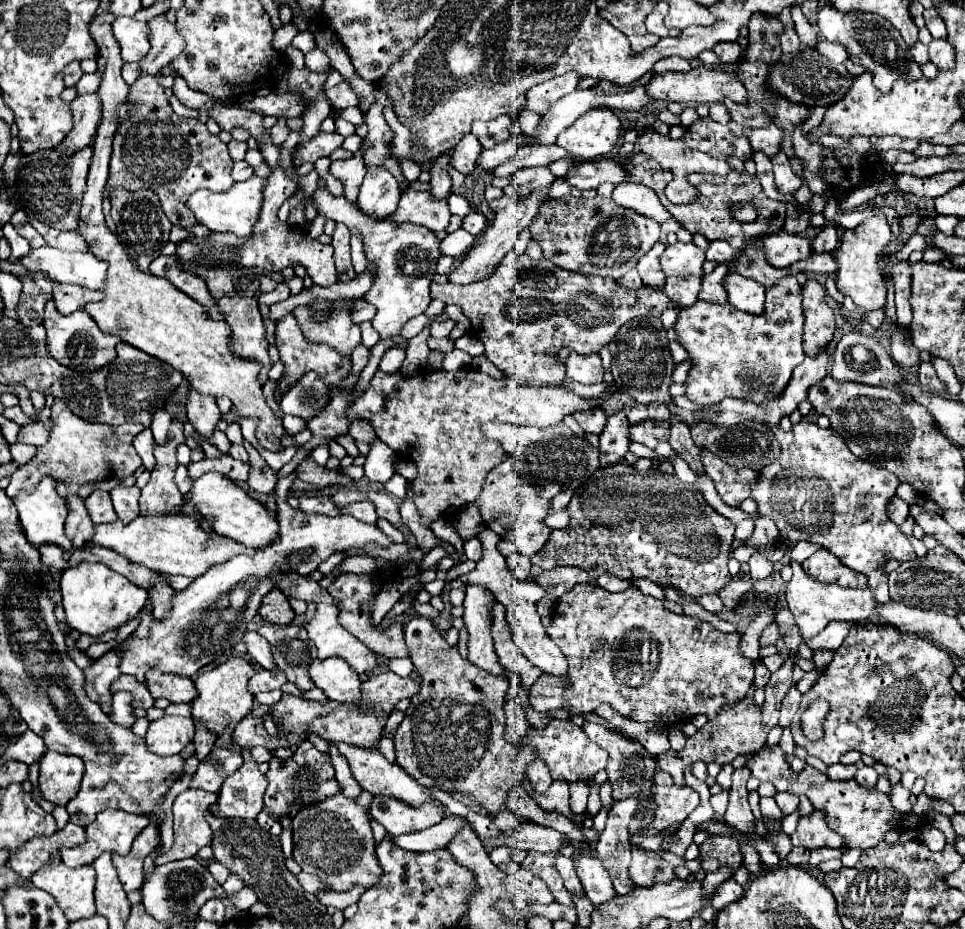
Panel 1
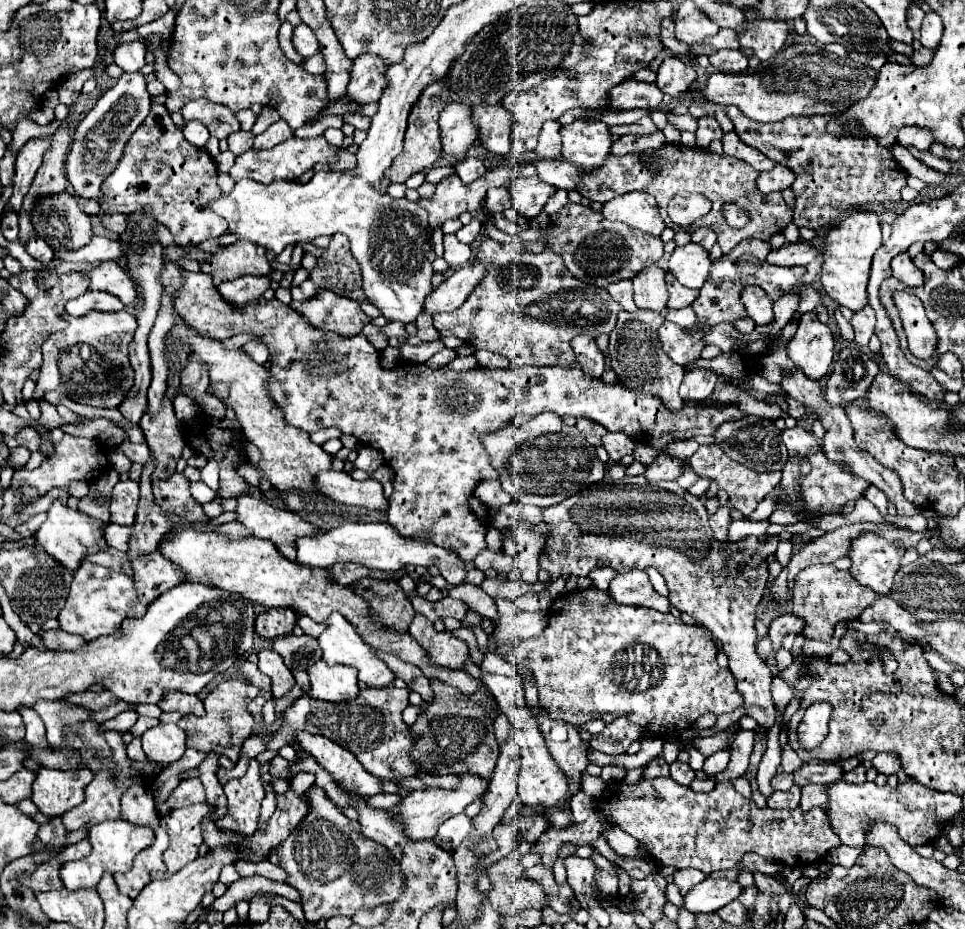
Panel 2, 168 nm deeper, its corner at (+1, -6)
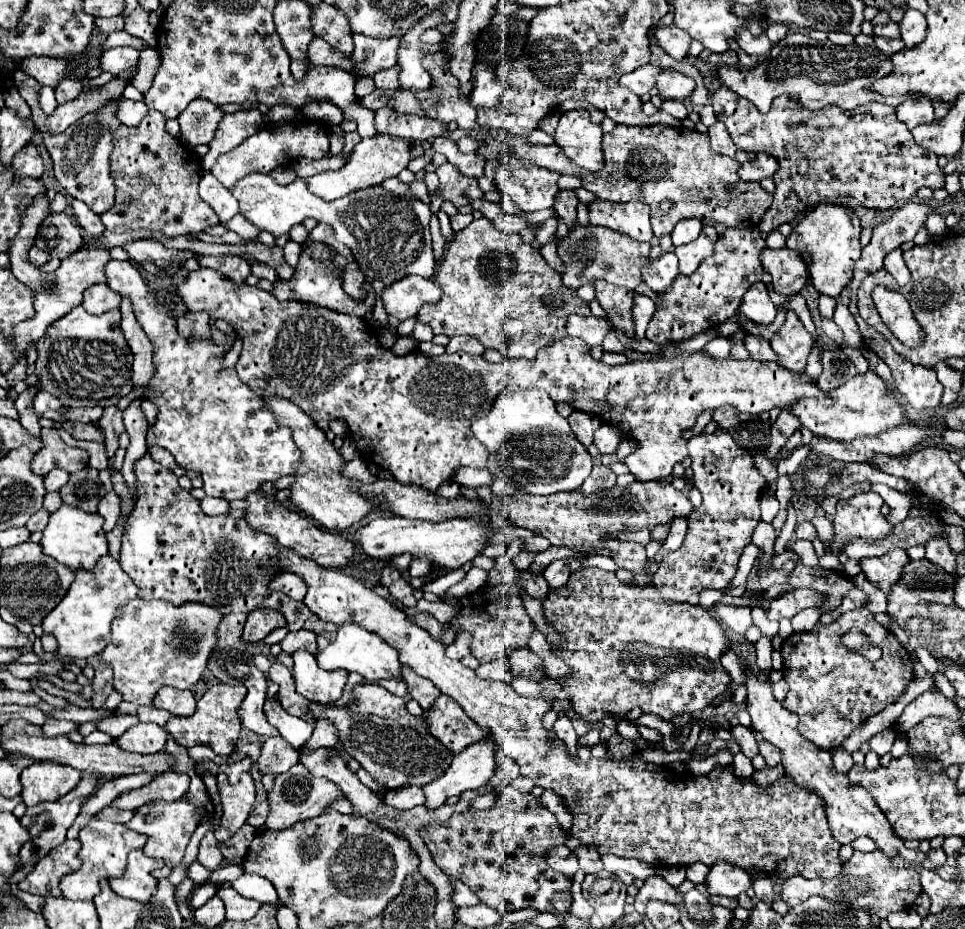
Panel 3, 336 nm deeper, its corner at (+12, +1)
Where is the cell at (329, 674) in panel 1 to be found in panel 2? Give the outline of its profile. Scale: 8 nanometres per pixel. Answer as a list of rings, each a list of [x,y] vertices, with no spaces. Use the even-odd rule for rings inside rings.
[[[322,659],[308,669],[310,697],[320,701],[352,701],[358,695],[356,669],[346,665],[326,665]]]

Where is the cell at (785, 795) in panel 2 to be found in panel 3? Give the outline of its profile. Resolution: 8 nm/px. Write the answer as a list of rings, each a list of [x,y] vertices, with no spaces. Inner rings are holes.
[[[779,764],[779,766],[775,766],[775,768],[763,768],[763,770],[755,770],[755,774],[753,774],[753,780],[761,786],[761,788],[767,788],[769,784],[773,784],[777,778],[781,778],[785,774],[785,768],[783,768],[783,764]]]

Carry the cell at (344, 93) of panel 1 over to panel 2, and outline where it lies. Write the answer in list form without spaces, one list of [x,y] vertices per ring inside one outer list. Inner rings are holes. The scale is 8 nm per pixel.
[[[364,53],[354,59],[352,79],[348,85],[348,97],[358,105],[366,105],[378,101],[384,87],[388,85],[386,77],[386,63],[380,55]]]

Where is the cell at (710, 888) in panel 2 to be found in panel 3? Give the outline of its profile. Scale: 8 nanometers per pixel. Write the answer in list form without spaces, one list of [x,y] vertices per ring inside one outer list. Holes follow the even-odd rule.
[[[717,862],[715,866],[711,866],[705,880],[709,894],[719,894],[727,898],[735,898],[737,894],[751,888],[751,884],[753,882],[743,868],[727,862]]]

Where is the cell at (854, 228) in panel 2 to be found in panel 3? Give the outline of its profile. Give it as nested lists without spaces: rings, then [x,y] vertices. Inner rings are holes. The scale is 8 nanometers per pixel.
[[[819,204],[815,210],[805,214],[805,218],[787,237],[786,246],[788,248],[803,252],[807,266],[809,266],[810,280],[813,280],[813,286],[819,294],[837,298],[853,278],[853,266],[861,256],[861,246],[859,246],[861,222],[851,212],[853,210],[845,206]]]

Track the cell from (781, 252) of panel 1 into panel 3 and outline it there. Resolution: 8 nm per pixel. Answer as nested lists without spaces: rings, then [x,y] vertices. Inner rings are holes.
[[[765,248],[759,254],[765,272],[773,278],[773,290],[779,294],[795,294],[805,286],[807,268],[801,252],[791,248]]]

